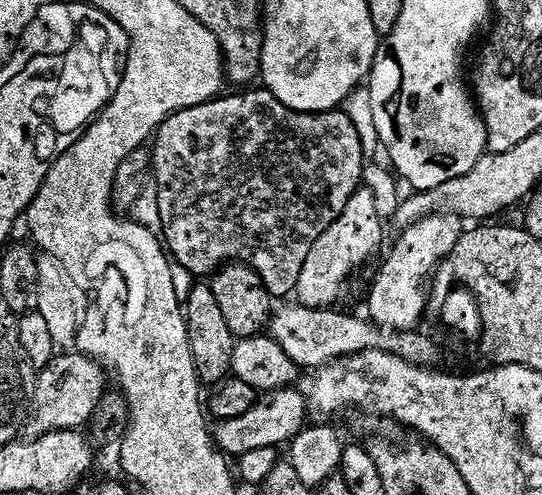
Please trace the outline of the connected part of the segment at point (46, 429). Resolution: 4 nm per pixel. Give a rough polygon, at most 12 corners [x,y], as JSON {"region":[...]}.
{"region":[[67,351],[29,393],[31,435],[82,430],[108,392],[102,365]]}

